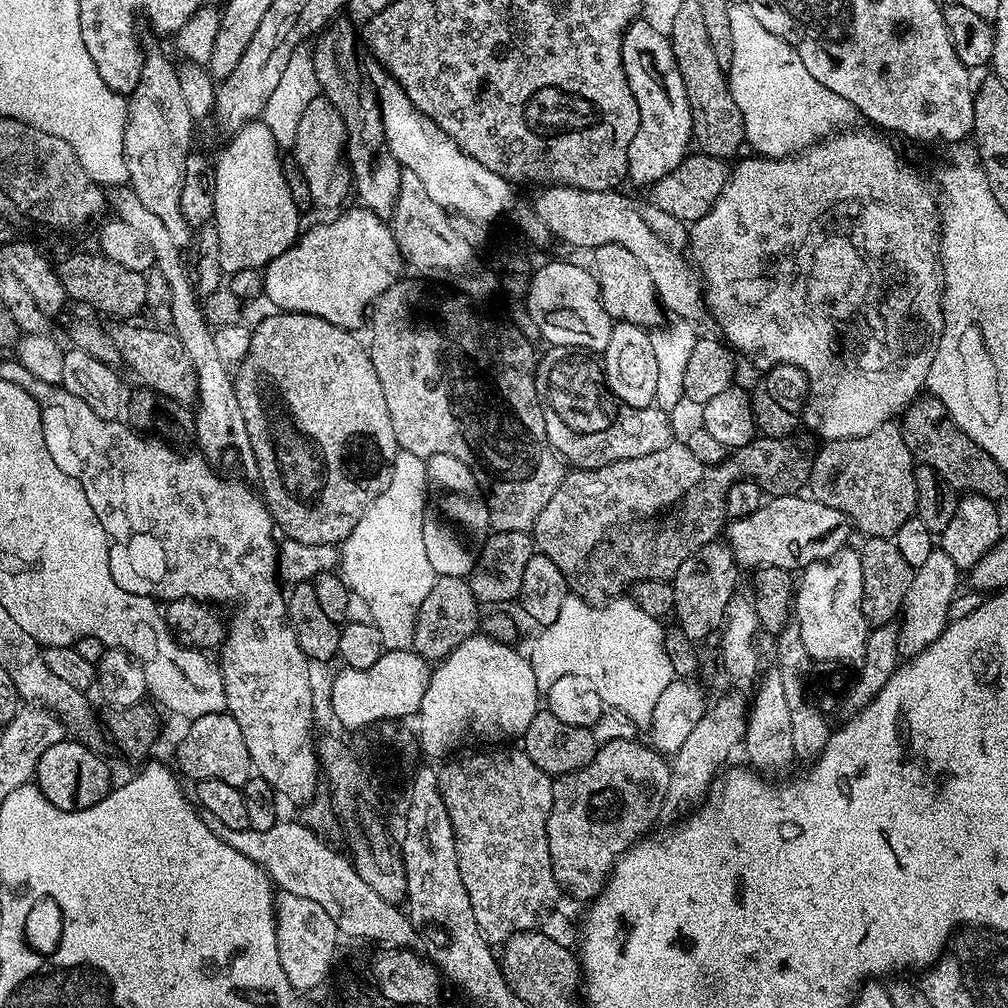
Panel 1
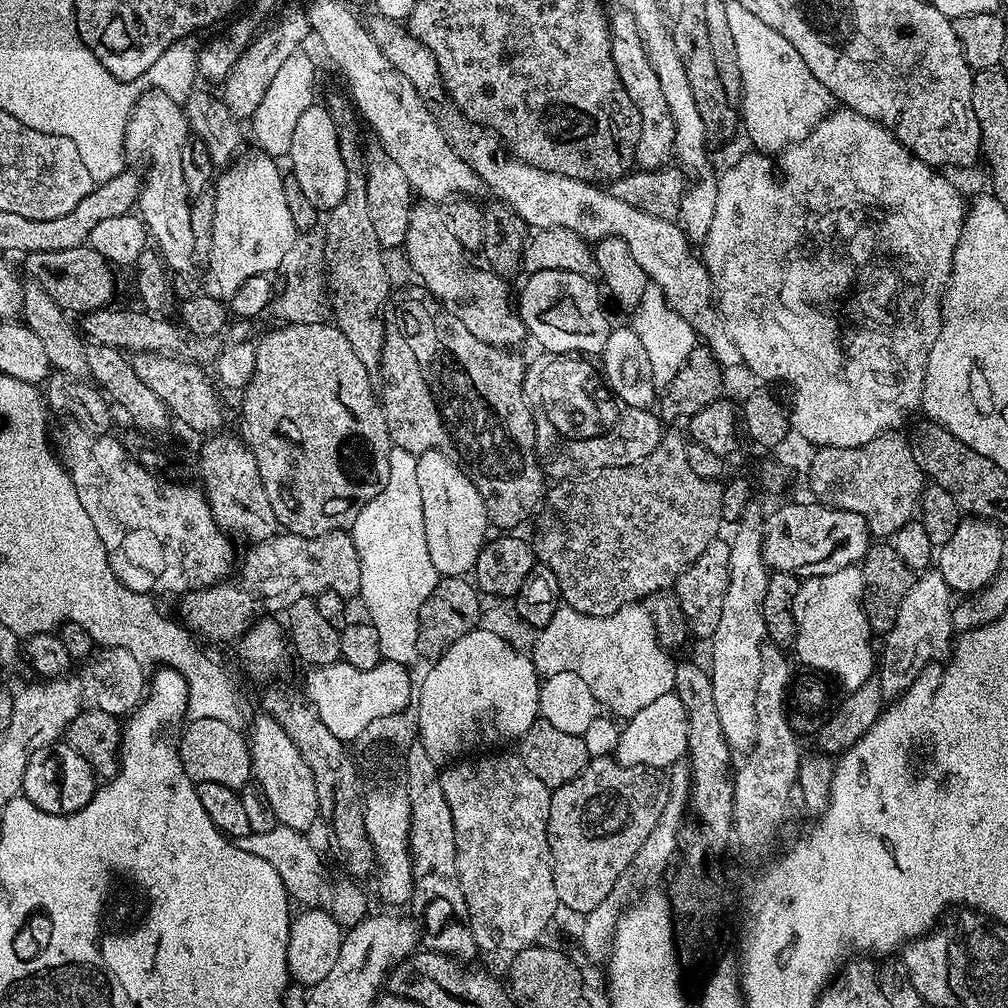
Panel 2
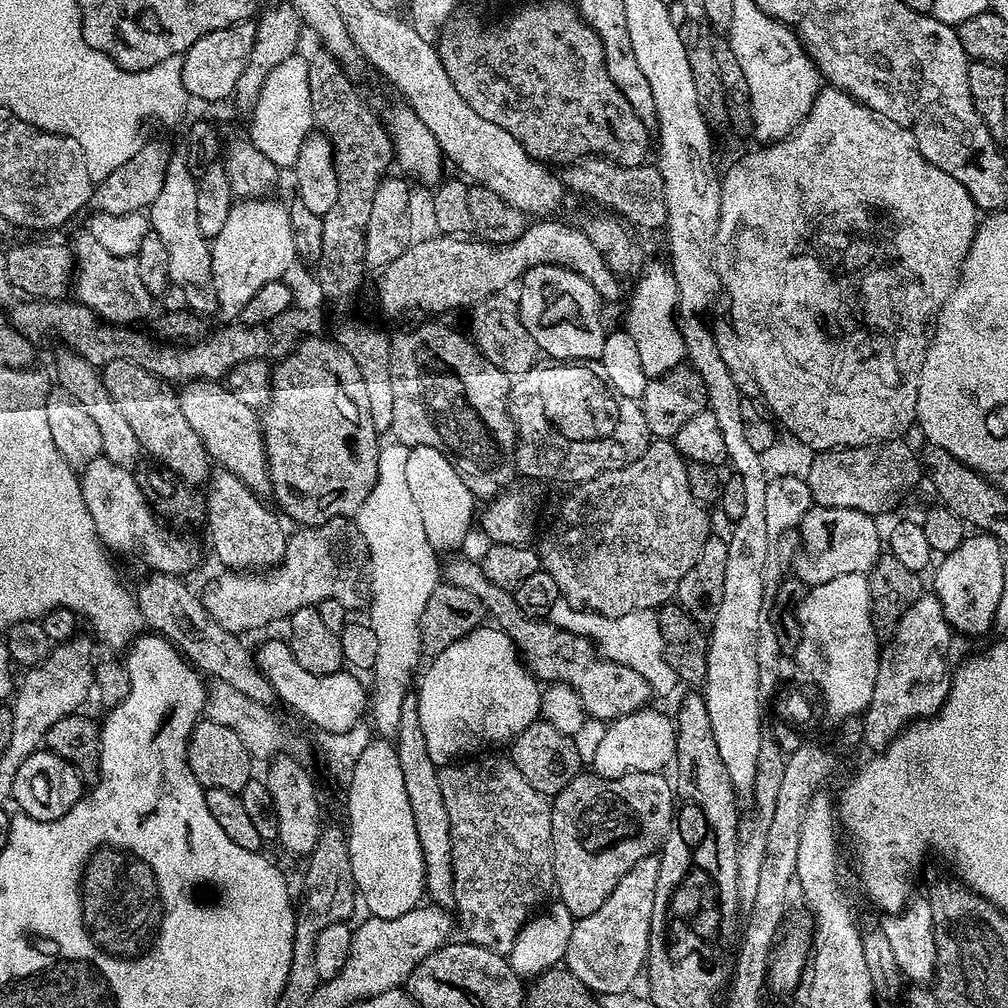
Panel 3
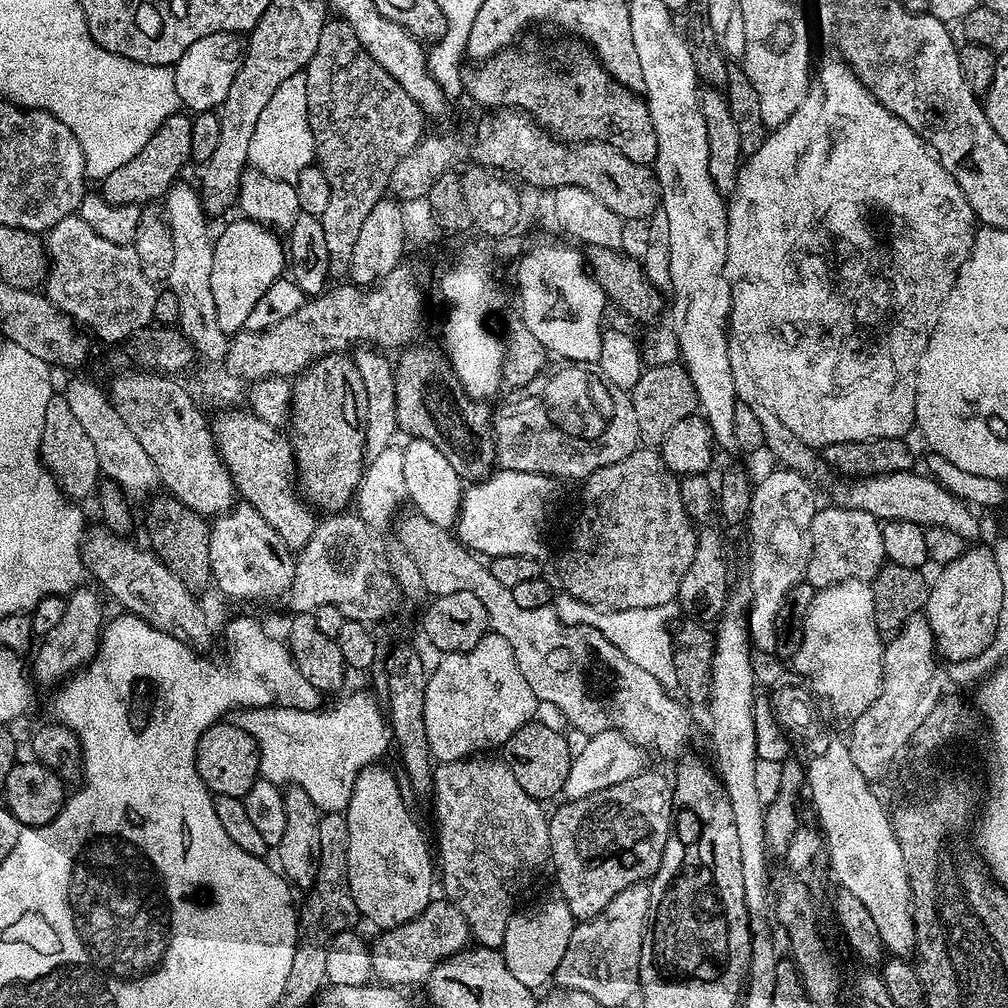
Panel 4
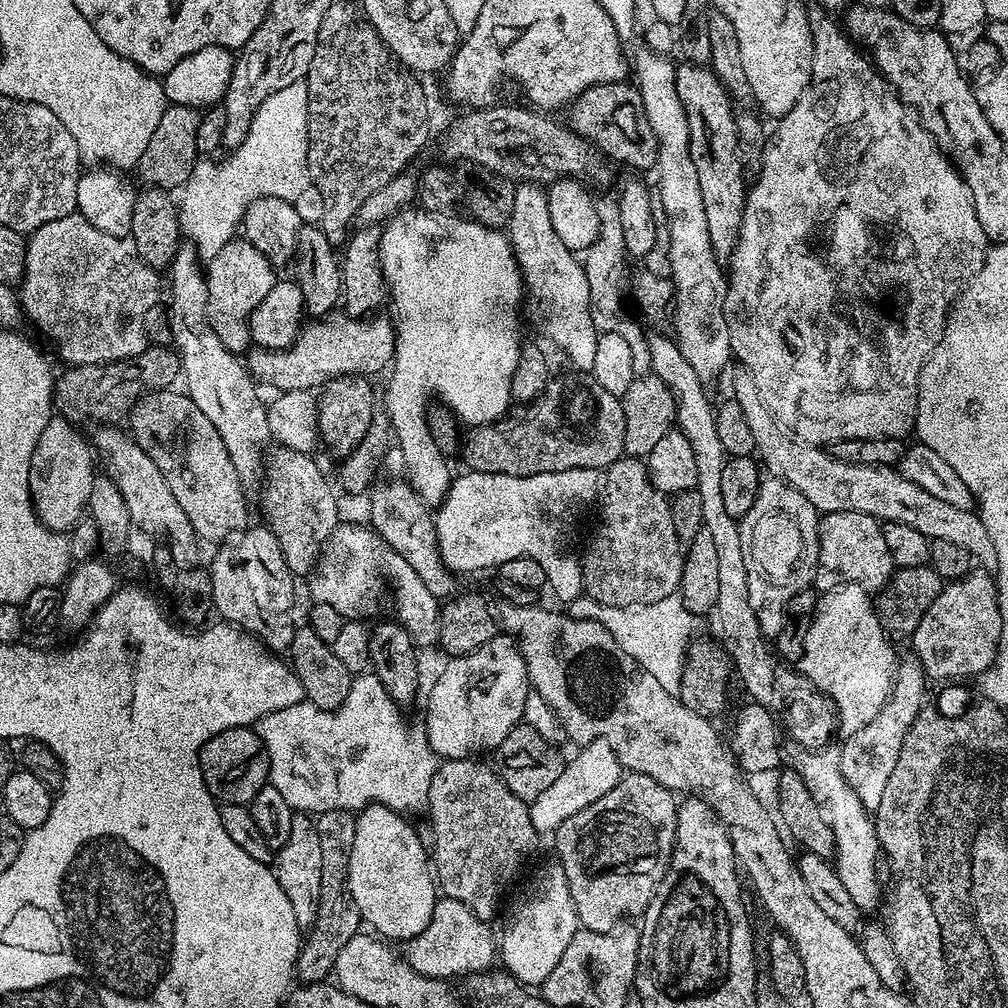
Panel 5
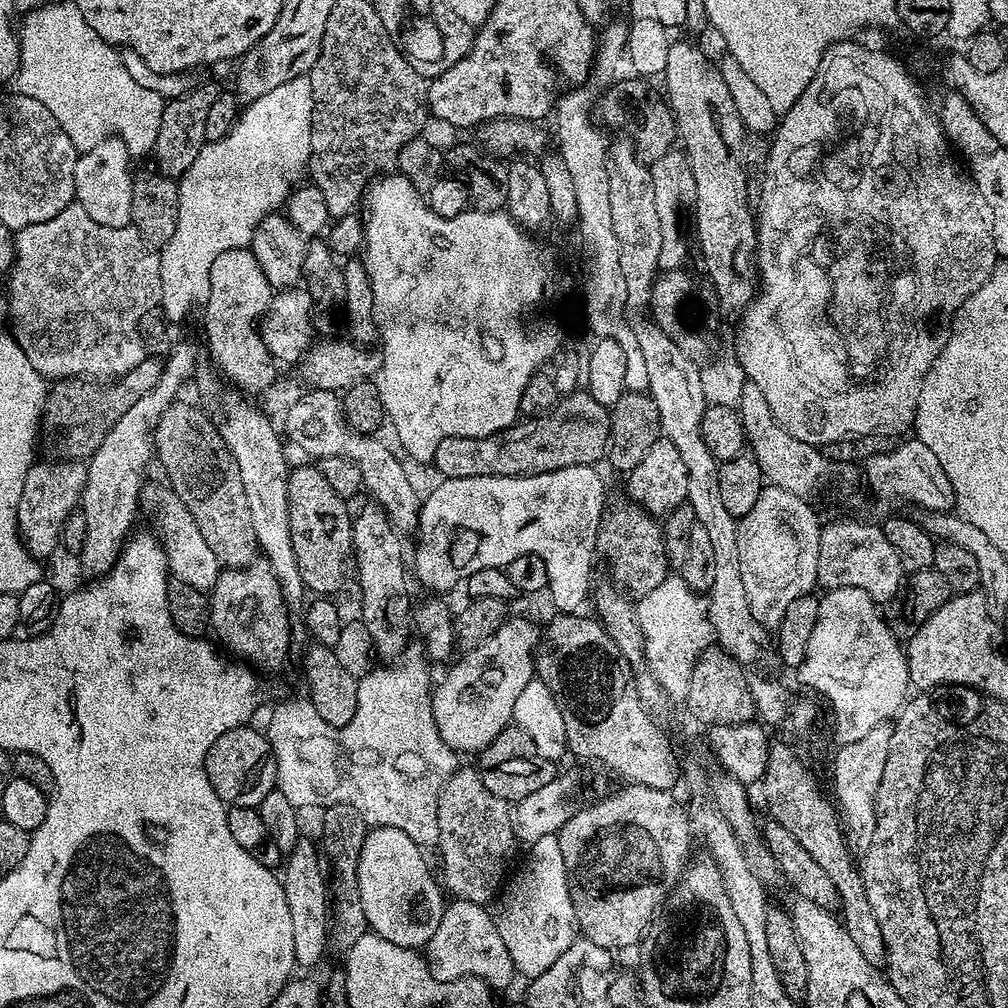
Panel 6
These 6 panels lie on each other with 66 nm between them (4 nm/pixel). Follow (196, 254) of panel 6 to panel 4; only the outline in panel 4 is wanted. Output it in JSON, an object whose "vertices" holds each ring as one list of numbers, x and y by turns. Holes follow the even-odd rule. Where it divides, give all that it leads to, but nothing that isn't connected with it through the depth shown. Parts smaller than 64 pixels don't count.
{"vertices":[[286,88,286,90,279,90,279,92,296,92,296,100,302,98,302,104,296,104,296,106,302,106,302,108,276,108,275,98,270,98,270,102,266,102,266,110,262,110,261,116,258,117,258,126,254,126,254,138,250,138,250,150,248,151,248,164,253,169,261,172,262,175,273,176,277,178,295,178,294,176,300,176,304,172,304,167,309,163,313,163,316,147,314,146,314,134,310,130,310,122,308,121,308,107,306,106,306,88]]}

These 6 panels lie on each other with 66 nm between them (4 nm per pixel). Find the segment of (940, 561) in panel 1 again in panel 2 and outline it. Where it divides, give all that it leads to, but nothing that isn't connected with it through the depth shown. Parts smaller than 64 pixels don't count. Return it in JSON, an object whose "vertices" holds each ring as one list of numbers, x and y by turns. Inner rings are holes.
{"vertices":[[925,570,913,579,894,626,883,637,884,649,878,652,878,679,884,698,901,696,928,667,943,661,954,643,954,593,938,570]]}

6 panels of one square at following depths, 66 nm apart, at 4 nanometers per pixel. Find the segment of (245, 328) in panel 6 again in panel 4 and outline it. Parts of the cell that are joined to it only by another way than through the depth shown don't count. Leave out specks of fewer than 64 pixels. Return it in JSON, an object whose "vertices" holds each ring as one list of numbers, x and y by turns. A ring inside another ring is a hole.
{"vertices":[[239,219,226,225,224,233,217,235,212,245,214,266,210,266,210,291,214,294,218,326,222,326,225,334,235,334,244,328,258,298,270,290,274,281,281,279,286,268,286,248,281,237,275,231,266,230,262,223]]}

